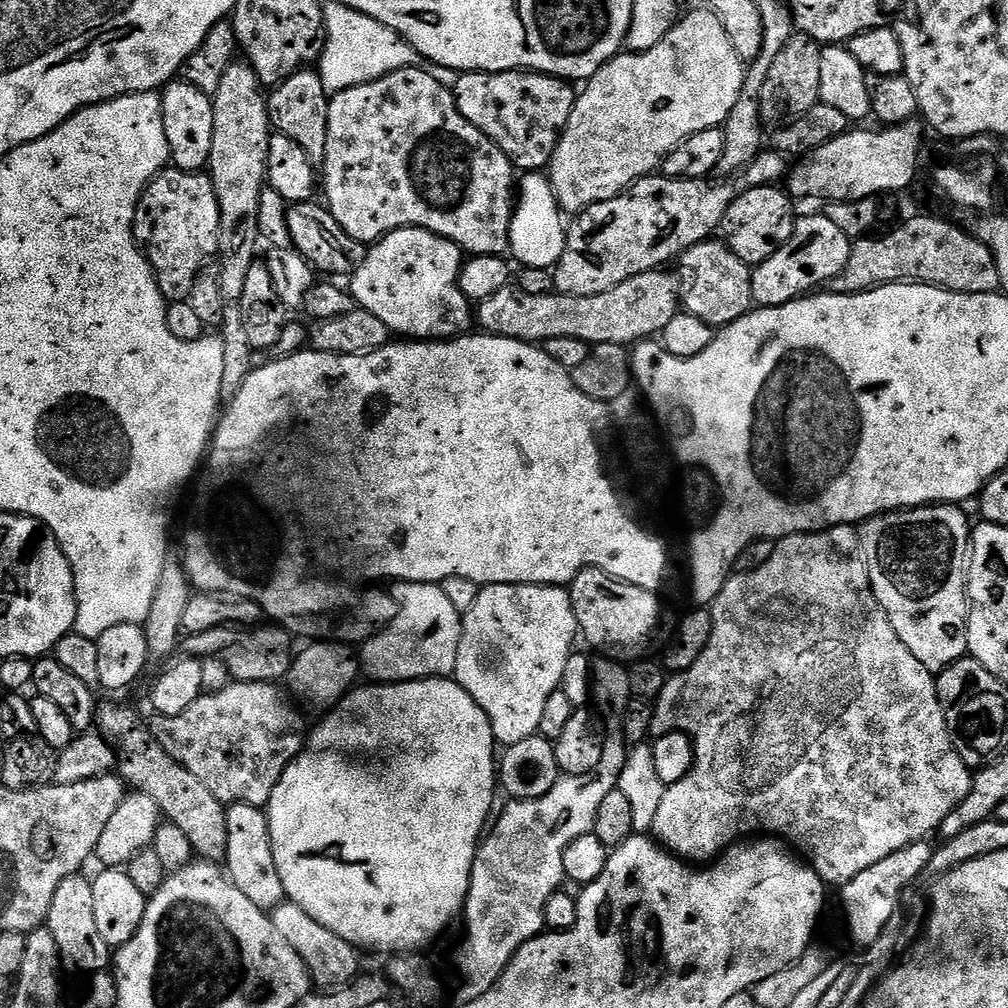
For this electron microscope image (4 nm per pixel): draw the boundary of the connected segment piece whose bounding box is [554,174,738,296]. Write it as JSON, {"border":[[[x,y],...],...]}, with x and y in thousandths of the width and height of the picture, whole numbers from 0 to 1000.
{"border":[[[648,173],[631,180],[626,188],[601,200],[580,206],[563,223],[560,251],[550,267],[550,286],[557,294],[584,294],[609,288],[621,276],[638,270],[658,267],[667,257],[678,255],[681,248],[697,242],[713,227],[724,200],[732,193],[731,188],[722,183],[702,183],[701,178],[685,179]]]}

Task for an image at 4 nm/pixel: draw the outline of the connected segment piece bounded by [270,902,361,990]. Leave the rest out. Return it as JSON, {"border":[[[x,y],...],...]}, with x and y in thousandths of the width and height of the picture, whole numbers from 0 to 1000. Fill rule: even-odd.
{"border":[[[283,895],[269,902],[270,918],[288,938],[300,950],[300,954],[306,959],[306,967],[310,969],[310,975],[317,982],[332,982],[340,980],[353,971],[357,960],[357,948],[352,937],[343,935],[343,931],[335,931],[331,923],[323,923],[319,915],[312,915],[300,899],[289,895]],[[357,947],[357,948],[356,948]],[[357,960],[357,961],[356,961]]]}

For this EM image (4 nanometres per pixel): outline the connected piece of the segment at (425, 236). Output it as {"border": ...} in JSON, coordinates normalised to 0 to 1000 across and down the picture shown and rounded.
{"border":[[[396,226],[384,230],[372,242],[362,249],[361,258],[348,271],[347,289],[354,303],[371,312],[385,325],[386,330],[397,335],[408,335],[413,339],[427,337],[447,337],[459,333],[470,321],[469,303],[461,296],[454,281],[456,277],[456,264],[458,261],[458,248],[453,242],[432,234],[422,226]]]}

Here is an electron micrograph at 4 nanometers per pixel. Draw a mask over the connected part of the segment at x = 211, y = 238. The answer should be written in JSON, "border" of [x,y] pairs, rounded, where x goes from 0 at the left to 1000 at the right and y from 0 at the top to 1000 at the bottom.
{"border":[[[170,165],[156,173],[147,183],[139,199],[135,201],[135,215],[131,230],[135,234],[135,243],[139,251],[147,257],[157,288],[164,299],[186,298],[188,288],[192,288],[192,276],[203,269],[206,257],[216,251],[216,196],[212,192],[209,177],[202,171],[183,171]]]}

